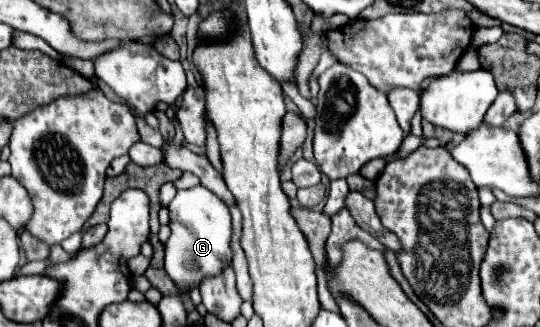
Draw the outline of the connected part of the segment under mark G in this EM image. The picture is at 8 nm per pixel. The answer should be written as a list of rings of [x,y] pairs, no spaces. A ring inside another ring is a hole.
[[[201,184],[177,190],[167,208],[171,218],[171,236],[165,242],[165,270],[181,292],[189,292],[203,276],[219,274],[231,262],[231,214],[227,204]]]

